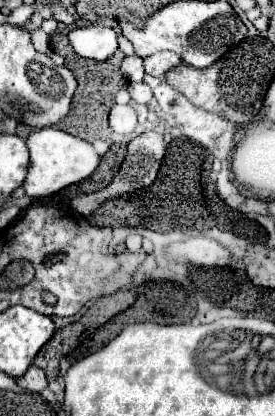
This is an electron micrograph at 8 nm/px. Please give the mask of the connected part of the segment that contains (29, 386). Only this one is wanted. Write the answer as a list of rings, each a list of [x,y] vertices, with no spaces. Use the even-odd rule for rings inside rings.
[[[30,366],[28,368],[28,372],[24,374],[24,376],[20,376],[18,380],[18,386],[22,386],[24,390],[28,390],[28,392],[42,392],[46,386],[48,386],[48,380],[46,380],[46,374],[44,374],[44,370],[42,368],[38,368],[38,366]]]

